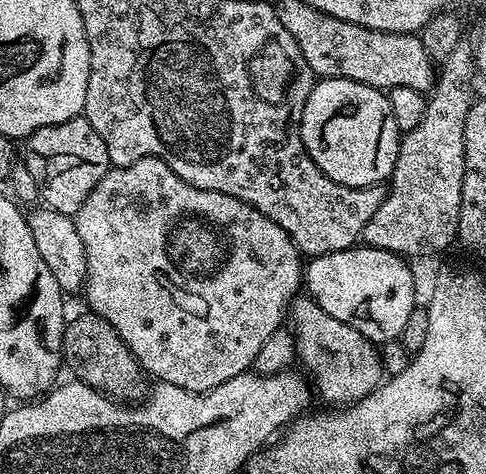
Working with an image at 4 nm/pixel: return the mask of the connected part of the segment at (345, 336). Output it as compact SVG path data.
M303 294L291 301L289 324L293 329L293 343L298 363L299 360L303 363L301 365L302 371L309 377L314 391L319 391L320 398L327 403L324 405L346 406L355 404L383 383L385 379L383 357L376 344L369 338L365 338L365 334L353 330L353 326L345 326L345 322L333 318L333 314L325 314L325 310L321 310L321 306L317 306L317 302L312 300L310 296Z

